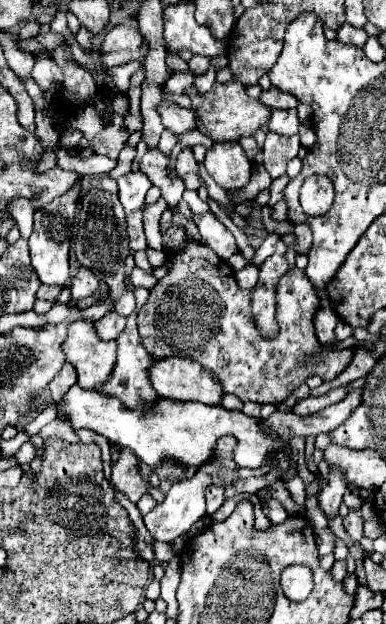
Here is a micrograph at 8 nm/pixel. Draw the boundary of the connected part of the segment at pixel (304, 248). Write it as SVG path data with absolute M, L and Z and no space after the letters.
M295 225L295 235L297 235L295 251L307 253L311 247L311 229L307 225Z

